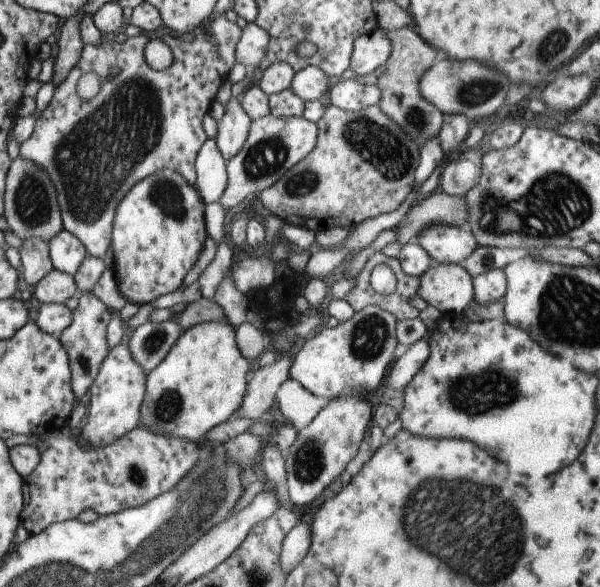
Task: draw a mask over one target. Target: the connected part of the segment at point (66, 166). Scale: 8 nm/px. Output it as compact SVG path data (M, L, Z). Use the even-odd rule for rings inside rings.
M224 16L214 18L209 24L207 33L196 36L192 41L163 35L161 40L172 54L170 65L163 70L150 69L145 62L143 49L149 35L142 31L123 43L106 38L100 44L86 44L78 65L70 72L68 79L54 89L53 97L37 121L32 137L21 145L20 156L35 161L50 174L58 192L64 230L76 234L91 256L110 259L113 223L118 206L138 180L167 169L181 174L191 186L195 185L195 157L206 141L202 117L208 113L217 89L235 63L235 45L241 36L238 25ZM90 71L102 78L102 89L91 100L84 101L78 97L75 85L78 85L82 75Z

